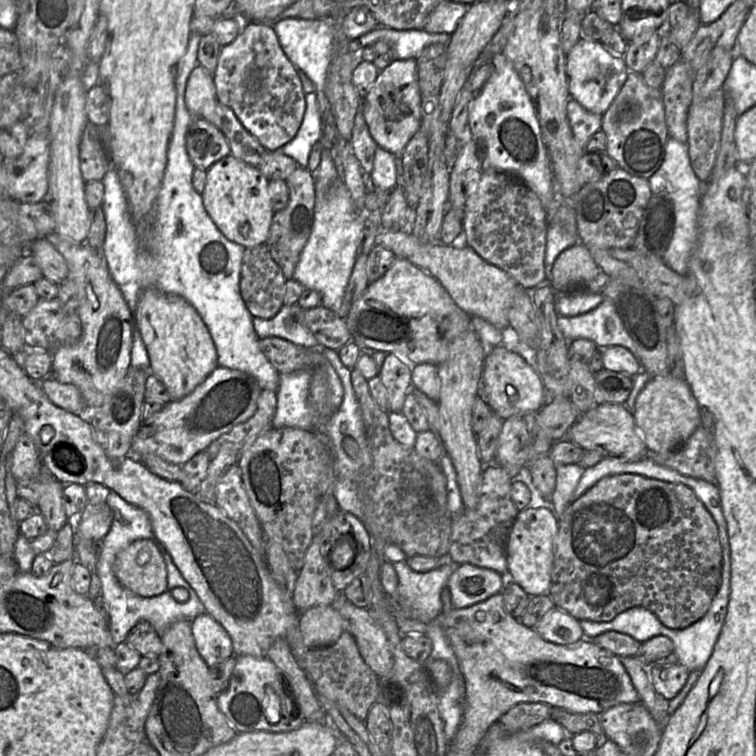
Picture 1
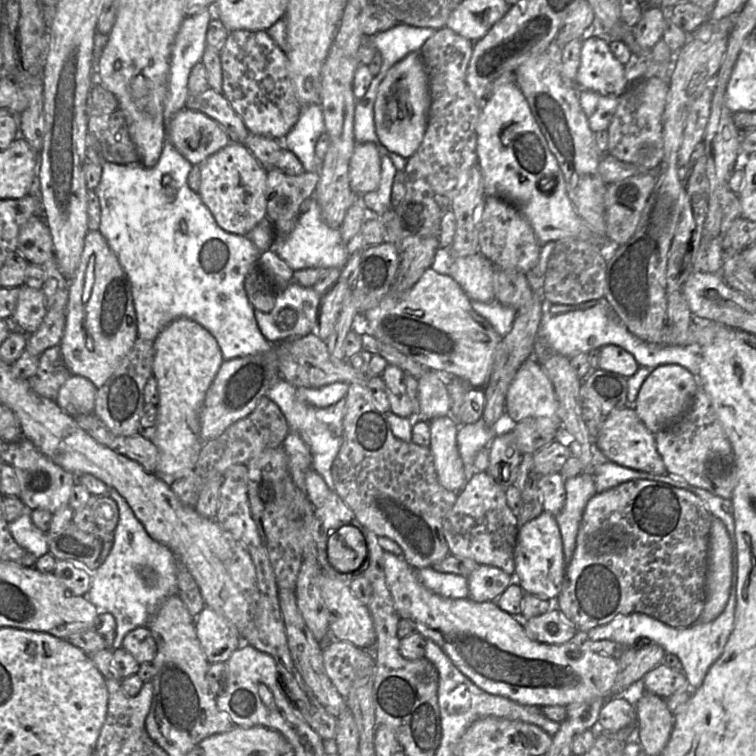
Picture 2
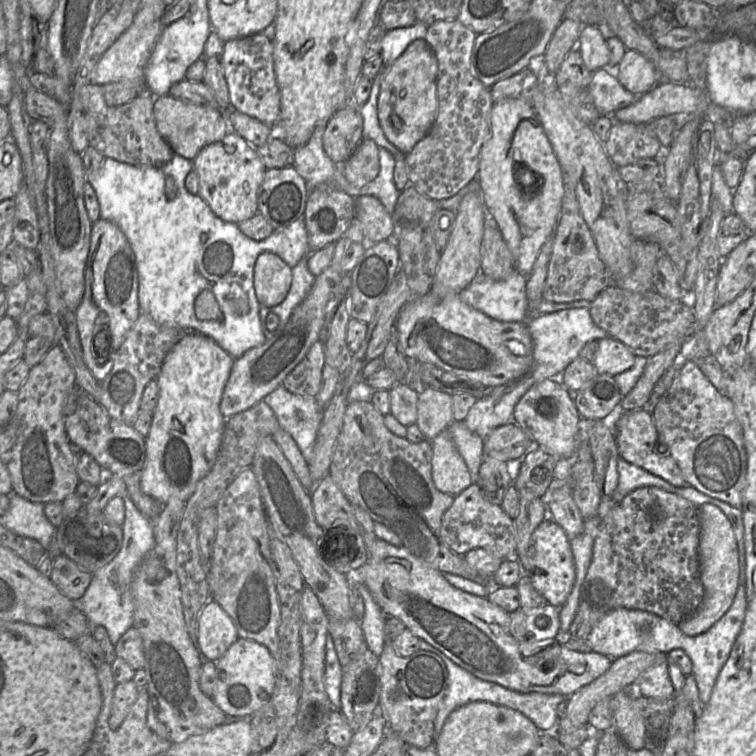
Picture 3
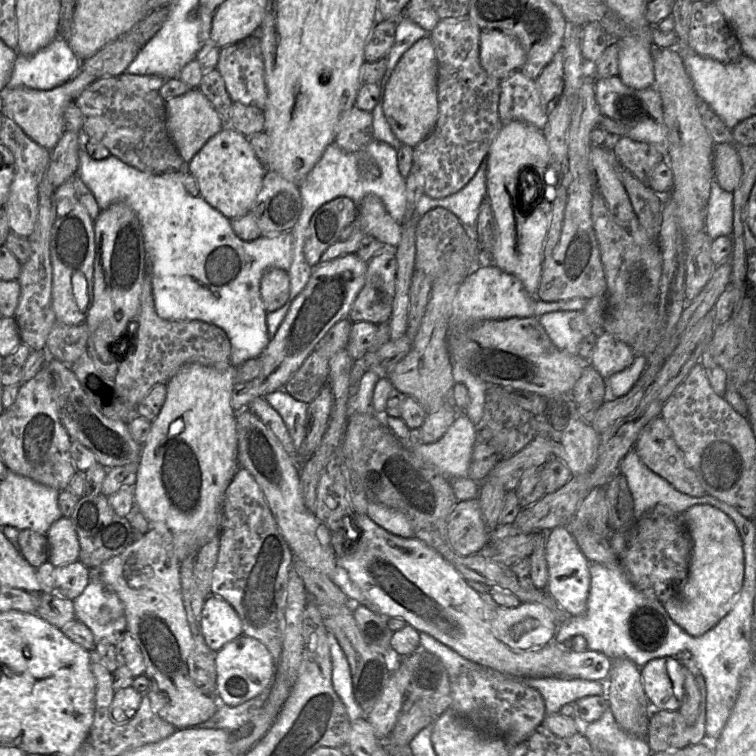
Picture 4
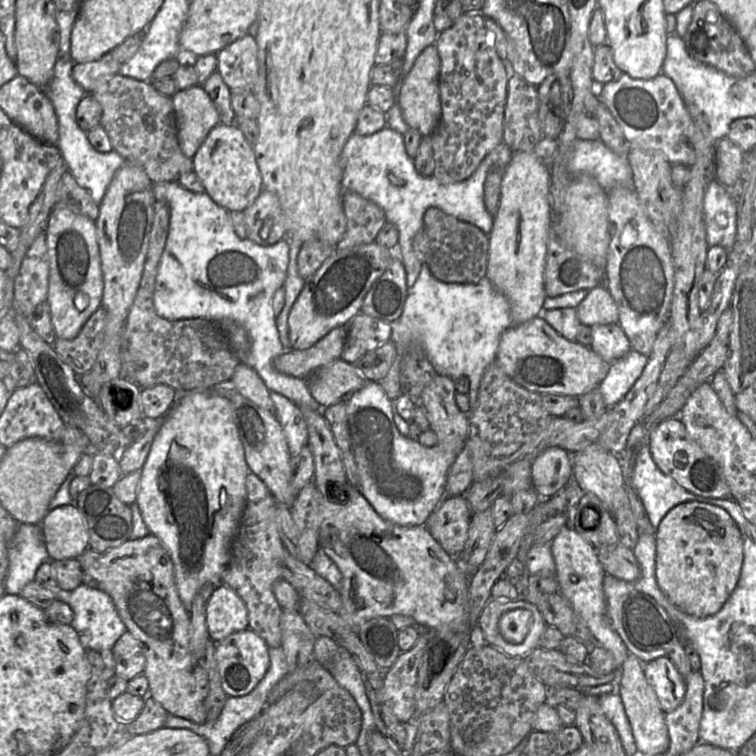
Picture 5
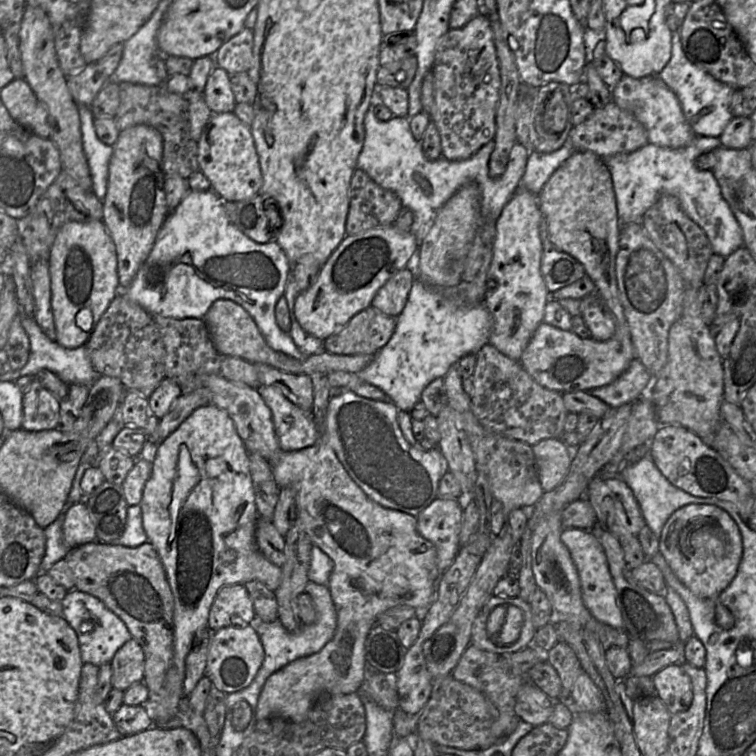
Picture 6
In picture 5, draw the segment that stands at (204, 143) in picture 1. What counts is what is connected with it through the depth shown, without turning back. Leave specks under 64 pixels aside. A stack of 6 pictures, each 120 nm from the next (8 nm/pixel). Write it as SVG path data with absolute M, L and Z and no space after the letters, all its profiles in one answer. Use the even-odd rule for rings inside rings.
M200 85L178 90L172 102L180 149L193 158L209 132L220 123L219 112Z

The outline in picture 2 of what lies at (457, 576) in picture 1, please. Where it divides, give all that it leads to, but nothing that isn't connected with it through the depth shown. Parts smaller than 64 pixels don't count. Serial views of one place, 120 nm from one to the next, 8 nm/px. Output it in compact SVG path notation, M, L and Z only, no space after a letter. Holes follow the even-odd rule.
M479 565L468 577L468 598L475 602L496 601L496 599L515 581L514 576L500 568Z

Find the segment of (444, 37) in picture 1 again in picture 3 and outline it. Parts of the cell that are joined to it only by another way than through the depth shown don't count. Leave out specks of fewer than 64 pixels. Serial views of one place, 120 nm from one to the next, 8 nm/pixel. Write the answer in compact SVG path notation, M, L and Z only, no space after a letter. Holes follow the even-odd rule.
M415 23L409 27L396 28L387 31L381 41L380 56L382 65L376 77L388 74L393 63L402 55L406 48L417 39L425 39L427 25Z

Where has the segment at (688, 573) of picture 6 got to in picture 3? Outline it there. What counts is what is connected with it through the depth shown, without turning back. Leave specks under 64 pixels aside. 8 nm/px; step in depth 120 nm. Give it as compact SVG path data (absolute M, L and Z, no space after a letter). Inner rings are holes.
M716 506L699 507L701 525L699 542L700 579L704 597L700 607L677 626L687 636L697 636L709 630L729 610L739 586L739 552L732 525L727 516Z

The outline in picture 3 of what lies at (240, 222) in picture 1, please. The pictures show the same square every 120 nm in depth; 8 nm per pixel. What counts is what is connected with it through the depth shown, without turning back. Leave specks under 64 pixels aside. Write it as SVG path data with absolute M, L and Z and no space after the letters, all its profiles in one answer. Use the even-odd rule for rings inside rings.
M230 130L222 140L205 146L192 164L199 179L198 195L218 218L238 224L258 213L258 189L267 169L256 149L239 134Z

